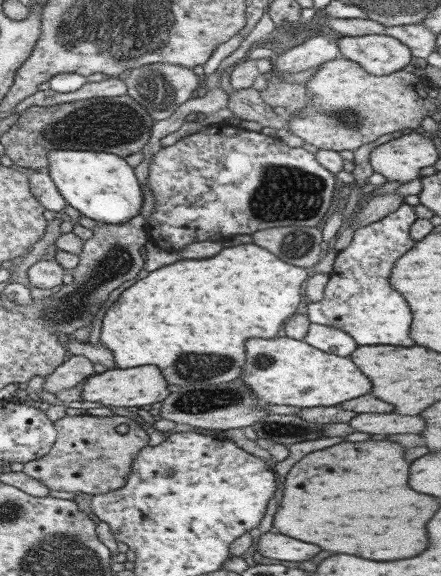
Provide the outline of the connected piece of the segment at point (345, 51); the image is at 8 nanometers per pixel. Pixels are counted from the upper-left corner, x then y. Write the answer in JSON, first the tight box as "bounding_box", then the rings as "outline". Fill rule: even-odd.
{"bounding_box":[337,34,410,76],"outline":[[[389,34],[339,36],[337,47],[342,58],[361,65],[374,76],[384,76],[410,62],[408,47]]]}

